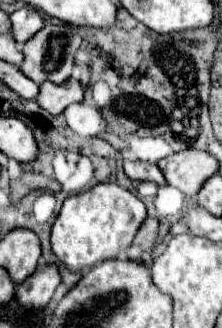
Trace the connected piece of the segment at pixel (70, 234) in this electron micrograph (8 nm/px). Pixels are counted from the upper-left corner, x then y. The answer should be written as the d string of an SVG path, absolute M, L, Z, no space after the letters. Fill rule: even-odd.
M97 183L91 189L63 201L51 229L53 253L65 267L69 267L69 271L87 271L99 261L117 257L121 247L129 247L145 219L145 205L129 189L117 183Z

